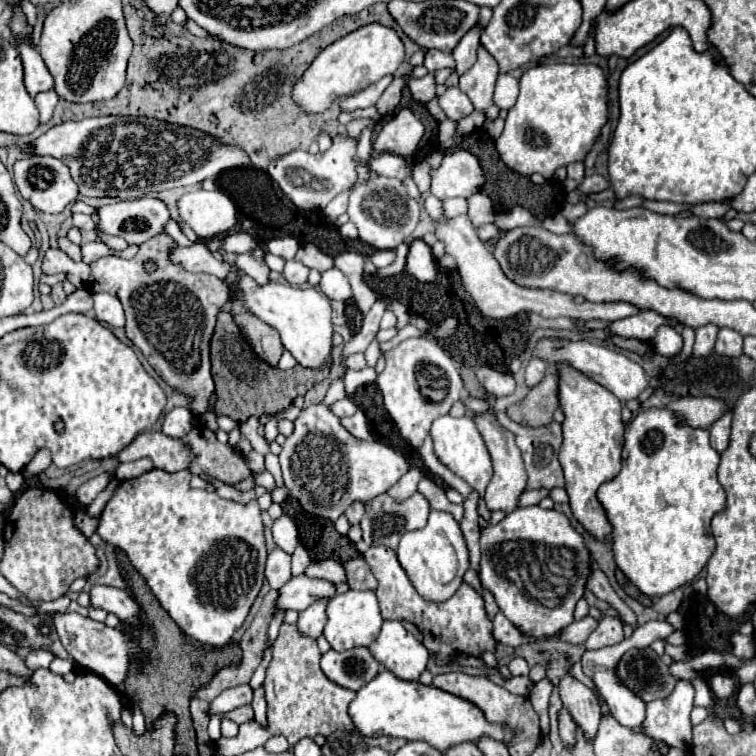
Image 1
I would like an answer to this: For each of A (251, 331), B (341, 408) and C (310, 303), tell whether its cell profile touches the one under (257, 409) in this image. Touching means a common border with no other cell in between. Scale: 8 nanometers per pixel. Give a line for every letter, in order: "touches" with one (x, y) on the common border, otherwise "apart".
A: touches (250, 345)
B: apart
C: touches (313, 367)

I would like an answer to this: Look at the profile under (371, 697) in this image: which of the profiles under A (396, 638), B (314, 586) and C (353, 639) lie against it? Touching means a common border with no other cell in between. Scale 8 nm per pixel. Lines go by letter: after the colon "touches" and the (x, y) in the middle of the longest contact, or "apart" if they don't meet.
A: touches (398, 677)
B: apart
C: apart

